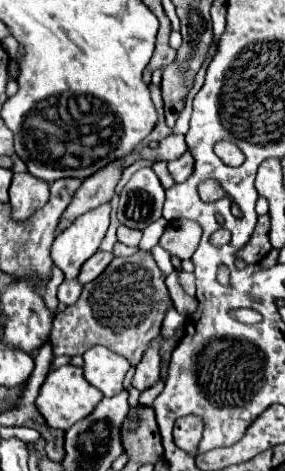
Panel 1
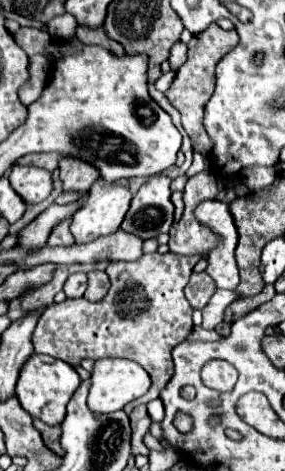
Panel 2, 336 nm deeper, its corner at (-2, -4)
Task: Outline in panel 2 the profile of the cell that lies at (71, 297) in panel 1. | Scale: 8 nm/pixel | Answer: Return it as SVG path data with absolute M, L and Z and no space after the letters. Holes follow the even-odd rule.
M71 274L63 286L67 298L81 298L87 288L87 274Z

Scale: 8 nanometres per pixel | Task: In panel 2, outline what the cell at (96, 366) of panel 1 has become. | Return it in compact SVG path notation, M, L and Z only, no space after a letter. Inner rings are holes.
M103 358L93 366L87 404L93 412L115 412L143 396L149 384L149 374L133 360Z

